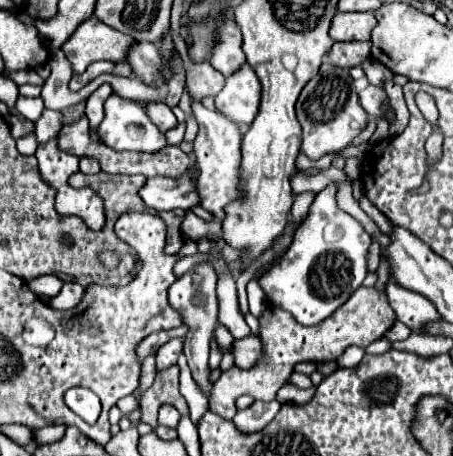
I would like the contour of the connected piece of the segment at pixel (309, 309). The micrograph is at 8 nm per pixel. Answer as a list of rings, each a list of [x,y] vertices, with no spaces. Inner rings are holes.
[[[333,181],[315,197],[289,249],[259,277],[267,301],[273,307],[289,311],[301,325],[317,325],[331,317],[367,275],[371,237],[357,219],[337,207],[337,191],[339,185]]]

